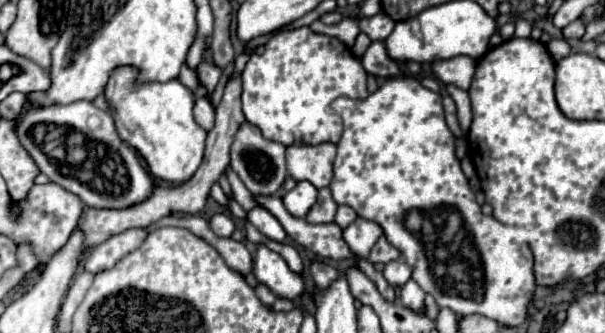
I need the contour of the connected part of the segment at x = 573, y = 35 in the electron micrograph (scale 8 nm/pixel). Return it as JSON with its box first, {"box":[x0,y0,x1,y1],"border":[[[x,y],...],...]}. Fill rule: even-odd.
{"box":[564,19,586,39],"border":[[[576,19],[568,27],[564,27],[566,39],[580,39],[584,33],[586,33],[586,21],[584,19]]]}

